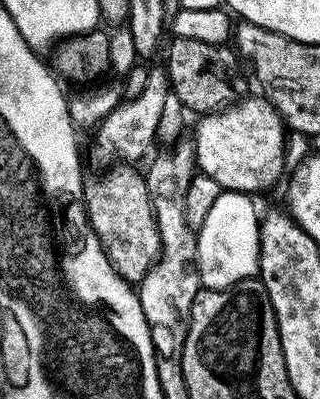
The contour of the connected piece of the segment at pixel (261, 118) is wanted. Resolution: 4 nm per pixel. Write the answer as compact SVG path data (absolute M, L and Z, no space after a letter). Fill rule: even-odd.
M246 98L243 102L235 101L233 104L227 105L225 108L219 109L217 112L206 112L201 115L202 118L198 122L198 131L194 134L192 145L194 148L194 156L196 159L196 166L199 171L208 176L212 176L212 180L216 180L216 184L220 184L223 191L226 192L254 192L250 190L266 190L278 177L282 174L282 165L286 162L286 130L284 125L284 118L274 111L274 106L270 102L265 102L262 98Z

